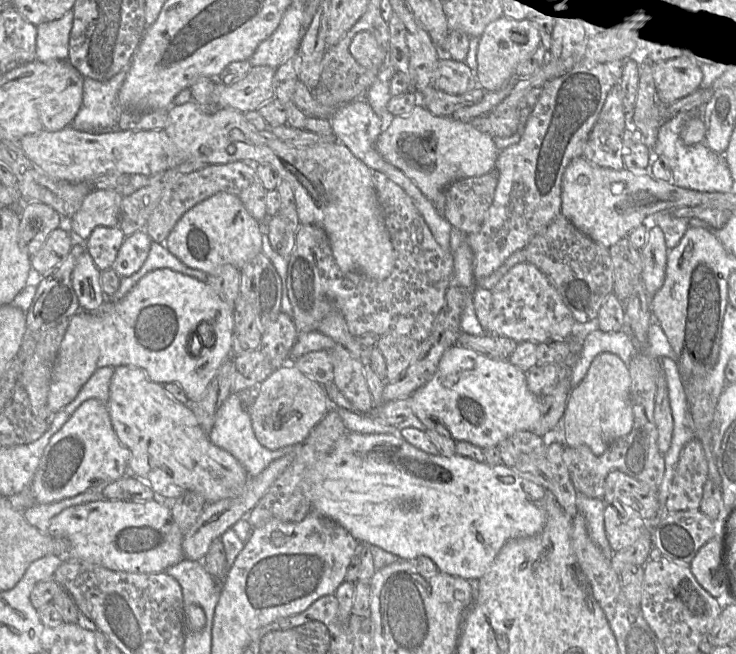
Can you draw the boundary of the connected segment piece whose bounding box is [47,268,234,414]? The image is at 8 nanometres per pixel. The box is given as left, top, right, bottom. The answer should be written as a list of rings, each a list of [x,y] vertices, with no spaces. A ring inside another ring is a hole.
[[[163,268],[157,269],[145,275],[134,287],[133,289],[118,303],[115,303],[113,309],[109,313],[104,315],[95,315],[93,313],[81,310],[78,314],[74,315],[68,324],[67,331],[61,343],[57,358],[55,360],[50,389],[47,399],[47,407],[49,411],[53,414],[59,412],[62,408],[67,406],[70,402],[74,400],[77,396],[83,385],[90,379],[93,373],[102,367],[118,367],[118,366],[134,366],[142,369],[148,378],[155,383],[167,384],[170,382],[179,383],[188,398],[188,404],[190,406],[191,402],[197,401],[200,399],[206,392],[211,380],[215,376],[216,372],[220,366],[228,358],[233,356],[233,329],[234,329],[234,314],[233,306],[227,304],[222,300],[213,288],[205,282],[202,282],[194,277],[182,274],[180,272]]]

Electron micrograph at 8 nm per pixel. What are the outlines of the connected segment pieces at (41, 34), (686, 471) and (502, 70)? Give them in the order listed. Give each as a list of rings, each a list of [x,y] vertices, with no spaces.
[[[69,10],[60,19],[36,26],[36,61],[68,60],[72,25],[73,11]]]
[[[698,438],[690,440],[680,452],[676,474],[666,501],[669,513],[699,509],[703,488],[709,479],[709,466]]]
[[[508,15],[491,22],[480,36],[478,49],[477,76],[479,86],[486,92],[502,89],[516,74],[521,63],[527,60],[539,46],[544,45],[542,26],[537,19]]]

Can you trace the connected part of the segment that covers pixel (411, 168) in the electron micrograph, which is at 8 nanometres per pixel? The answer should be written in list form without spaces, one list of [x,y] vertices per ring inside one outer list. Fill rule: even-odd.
[[[424,104],[417,105],[407,115],[394,117],[388,129],[377,139],[376,148],[384,159],[415,182],[442,215],[446,203],[447,187],[455,180],[481,176],[494,171],[501,151],[495,145],[493,135],[478,130],[471,122],[455,120],[450,116],[434,115]]]

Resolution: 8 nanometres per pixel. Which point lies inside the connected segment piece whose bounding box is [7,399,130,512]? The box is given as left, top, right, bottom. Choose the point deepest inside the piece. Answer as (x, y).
(85, 453)

